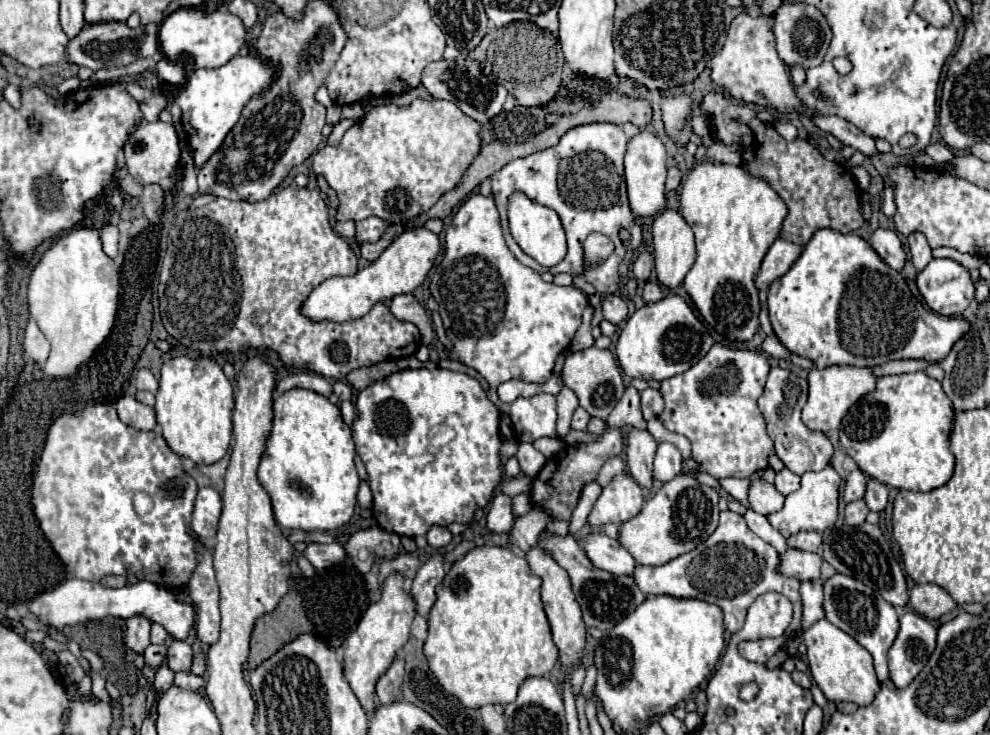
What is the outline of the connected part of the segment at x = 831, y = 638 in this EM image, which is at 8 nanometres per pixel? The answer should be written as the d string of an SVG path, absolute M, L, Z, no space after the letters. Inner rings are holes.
M822 618L802 632L800 642L808 648L808 666L814 682L830 702L854 702L858 706L868 706L874 700L880 684L872 666L872 656L852 636Z

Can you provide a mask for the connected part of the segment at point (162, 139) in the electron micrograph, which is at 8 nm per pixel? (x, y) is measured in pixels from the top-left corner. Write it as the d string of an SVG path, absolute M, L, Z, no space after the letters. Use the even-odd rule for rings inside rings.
M160 120L154 124L148 124L148 122L140 124L138 130L130 136L128 144L124 146L124 156L126 156L128 174L134 178L134 182L142 186L158 184L162 178L172 176L180 160L180 146L178 146L178 136L174 126Z

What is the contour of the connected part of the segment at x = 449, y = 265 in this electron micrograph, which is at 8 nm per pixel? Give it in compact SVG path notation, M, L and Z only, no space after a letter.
M472 194L452 218L446 230L444 258L432 270L430 292L440 306L440 316L448 338L452 338L452 348L448 348L450 360L458 360L474 370L478 370L490 384L488 398L496 404L502 414L512 418L514 436L518 442L534 442L538 438L556 436L556 398L552 394L538 394L532 398L516 398L512 404L504 404L496 388L500 382L522 378L526 382L544 384L554 370L556 358L570 346L576 330L582 324L582 312L588 306L588 298L576 286L556 286L540 278L538 272L520 264L504 242L498 210L494 208L494 198Z

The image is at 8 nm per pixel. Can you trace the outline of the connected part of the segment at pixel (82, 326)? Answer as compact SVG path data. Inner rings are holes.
M74 228L42 254L28 284L28 308L50 342L50 356L42 368L52 378L72 378L108 338L118 310L118 268L102 252L94 228Z

